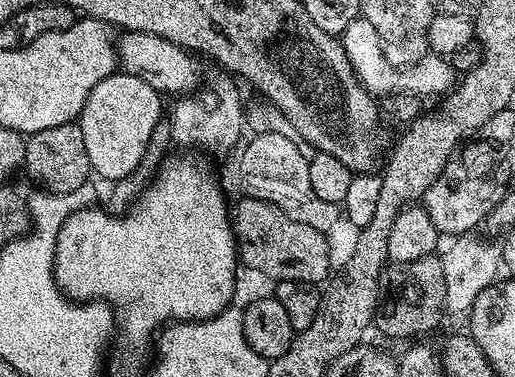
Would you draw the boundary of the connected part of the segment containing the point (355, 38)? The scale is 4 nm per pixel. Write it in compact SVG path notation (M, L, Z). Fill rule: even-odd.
M357 18L343 31L341 42L349 61L355 69L355 75L363 82L363 86L380 96L398 91L408 91L420 97L435 95L442 97L452 90L457 83L457 72L444 56L428 53L421 57L413 66L406 69L396 69L383 55L384 40L376 27L369 25L365 18Z

